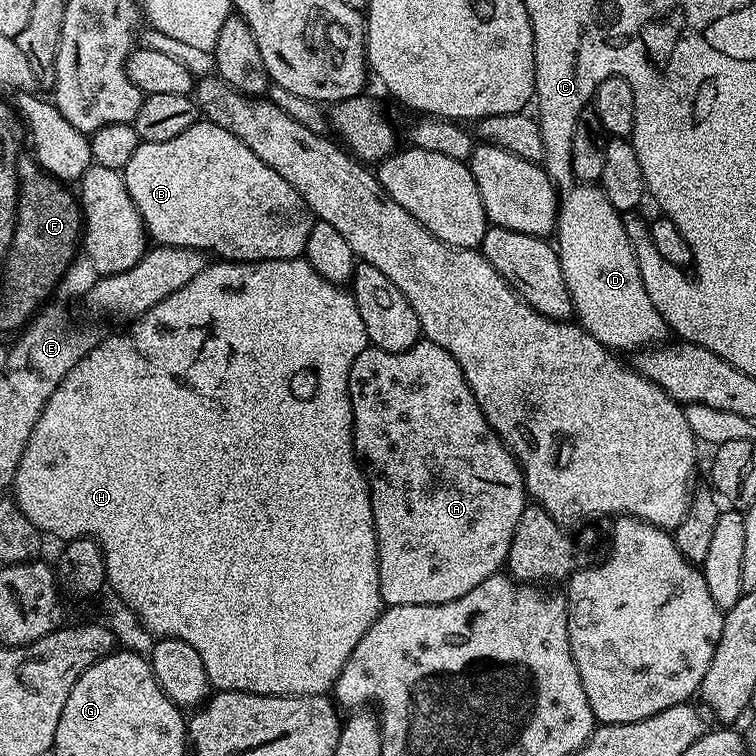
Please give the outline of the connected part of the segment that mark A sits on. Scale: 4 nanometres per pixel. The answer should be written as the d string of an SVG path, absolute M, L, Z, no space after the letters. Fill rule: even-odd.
M423 338L414 346L410 346L410 350L405 352L387 352L381 348L373 348L371 346L364 348L362 354L358 354L358 358L354 358L354 366L350 366L348 402L350 405L350 444L356 453L356 459L359 460L360 466L364 470L365 478L368 479L368 493L372 499L372 513L374 514L374 526L376 527L376 549L378 550L378 586L380 587L381 601L388 606L394 604L441 604L442 602L454 602L454 598L462 598L462 594L470 594L470 590L474 590L474 586L479 586L482 582L486 582L486 578L497 575L505 567L508 551L510 550L510 542L514 538L514 526L518 526L518 518L522 518L522 510L526 507L524 475L520 469L520 464L516 461L516 457L505 446L504 441L492 431L487 418L482 414L480 403L474 398L474 394L466 382L464 371L458 366L458 362L454 362L452 355L446 350L442 350L442 346L438 346L434 342Z

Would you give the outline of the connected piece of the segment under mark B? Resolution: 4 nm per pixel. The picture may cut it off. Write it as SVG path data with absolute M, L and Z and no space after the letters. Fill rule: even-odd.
M198 122L186 134L170 138L170 142L142 142L134 150L134 158L126 162L122 175L126 190L144 219L147 235L151 239L153 236L157 245L193 248L224 262L295 260L304 256L306 238L310 238L314 223L312 211L282 174L274 174L250 146L222 126Z

